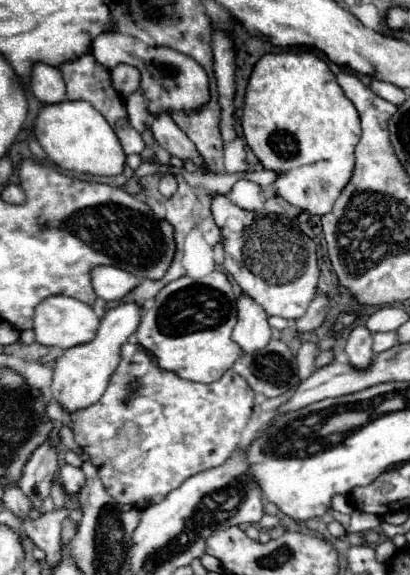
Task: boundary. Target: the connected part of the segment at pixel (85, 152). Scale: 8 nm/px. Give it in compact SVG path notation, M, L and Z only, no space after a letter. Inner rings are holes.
M65 100L43 106L35 118L33 132L49 160L63 170L87 172L95 176L117 176L123 172L123 148L119 146L119 140L107 120L89 102Z

